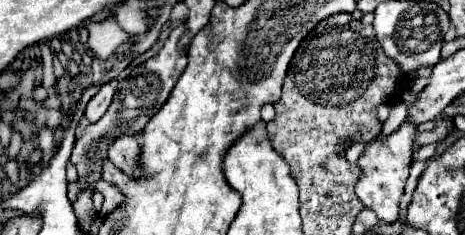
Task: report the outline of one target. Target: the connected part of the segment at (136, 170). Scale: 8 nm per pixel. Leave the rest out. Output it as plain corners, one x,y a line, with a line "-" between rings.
122,137
110,143
108,159
128,177
142,177
140,171
140,139

